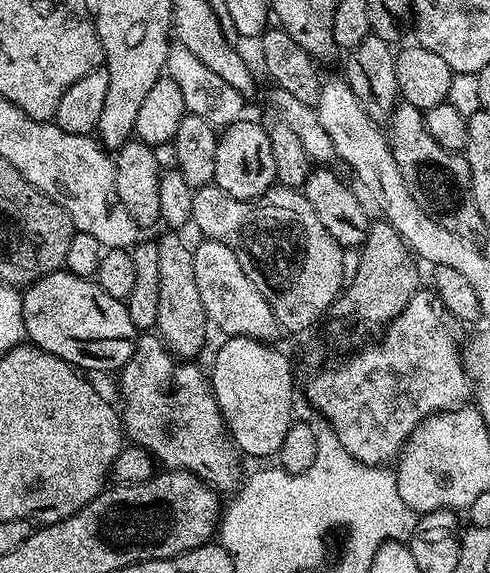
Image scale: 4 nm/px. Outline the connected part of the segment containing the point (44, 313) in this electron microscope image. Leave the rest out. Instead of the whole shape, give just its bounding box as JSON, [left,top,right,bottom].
[21,271,139,371]

